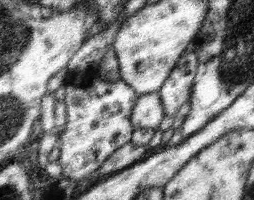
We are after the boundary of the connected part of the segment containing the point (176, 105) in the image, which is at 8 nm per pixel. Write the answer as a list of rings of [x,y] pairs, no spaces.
[[[185,51],[171,75],[165,79],[158,95],[161,104],[164,105],[165,115],[171,117],[186,116],[191,109],[191,91],[195,81],[196,71],[198,68],[197,54],[194,51]]]

